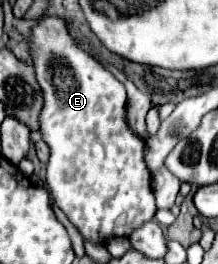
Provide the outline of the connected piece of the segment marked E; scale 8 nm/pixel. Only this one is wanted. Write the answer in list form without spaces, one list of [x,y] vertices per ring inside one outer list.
[[[47,16],[33,28],[31,52],[35,74],[45,94],[45,106],[39,118],[43,140],[51,148],[47,186],[53,200],[87,240],[105,244],[109,236],[129,236],[131,230],[153,218],[155,198],[151,190],[151,172],[143,160],[145,142],[129,130],[125,120],[125,86],[105,66],[101,66],[89,54],[83,54],[83,50],[71,42],[65,22],[57,16]]]

